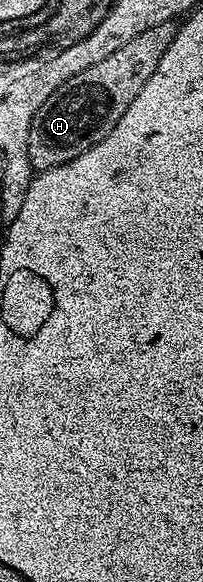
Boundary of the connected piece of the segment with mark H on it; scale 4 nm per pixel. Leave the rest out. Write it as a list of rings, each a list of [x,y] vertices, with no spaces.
[[[174,21],[151,26],[144,33],[137,34],[127,45],[121,46],[116,53],[109,54],[104,61],[69,78],[64,86],[59,86],[49,96],[31,120],[27,143],[27,156],[36,173],[71,161],[92,148],[116,125],[150,75],[157,70],[162,55],[173,42],[177,28]]]

